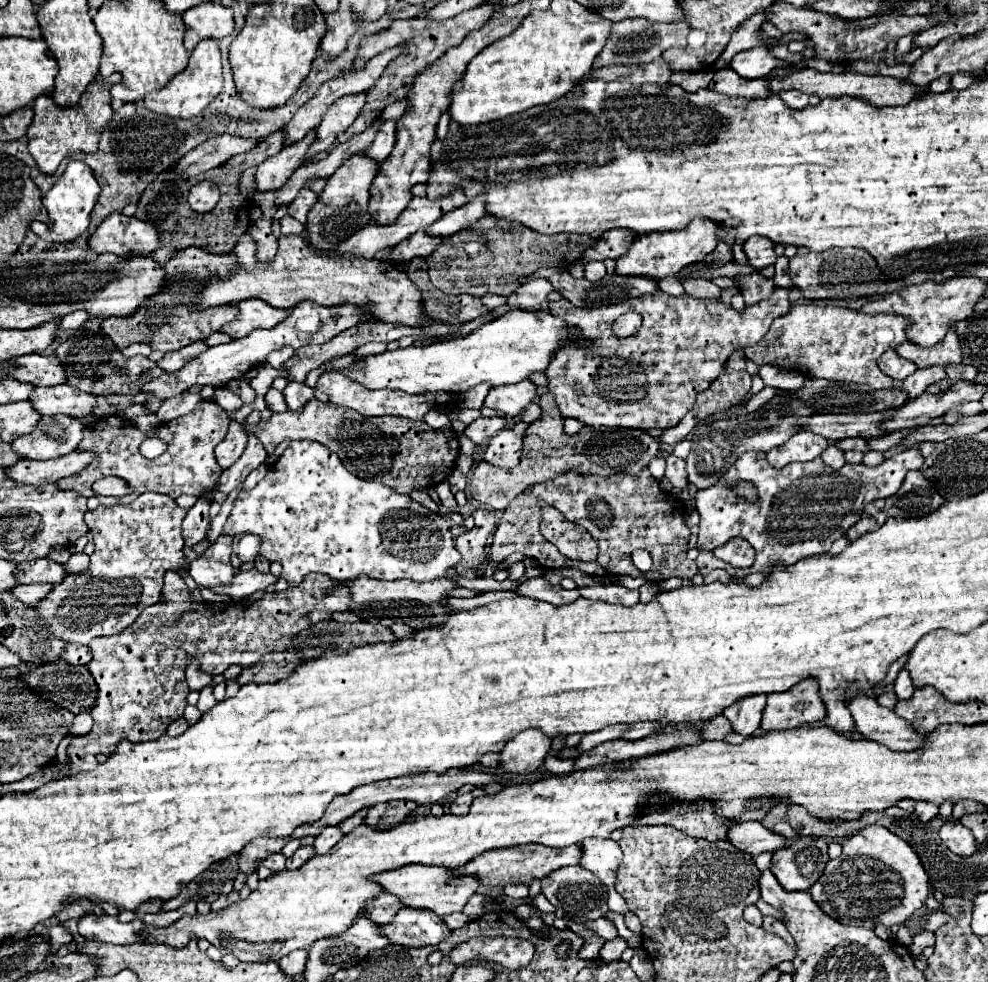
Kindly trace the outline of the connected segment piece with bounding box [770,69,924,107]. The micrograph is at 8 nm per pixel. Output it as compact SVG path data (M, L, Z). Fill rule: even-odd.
M800 69L796 73L790 73L786 79L778 79L778 77L770 77L770 91L778 93L782 89L800 89L808 95L816 93L820 99L826 97L858 97L868 101L870 105L876 107L884 107L884 105L906 105L910 103L914 97L920 97L924 93L922 87L910 83L910 81L902 81L896 77L882 77L882 75L864 75L864 73L854 73L854 71L844 71L844 73L820 73L814 69Z

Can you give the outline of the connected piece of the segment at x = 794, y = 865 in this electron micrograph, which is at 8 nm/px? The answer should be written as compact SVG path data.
M804 837L772 855L772 873L788 891L806 891L820 879L828 859L828 843L822 837Z

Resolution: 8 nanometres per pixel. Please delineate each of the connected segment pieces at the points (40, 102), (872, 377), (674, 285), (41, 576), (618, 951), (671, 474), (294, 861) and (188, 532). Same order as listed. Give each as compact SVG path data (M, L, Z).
M92 81L84 91L84 101L74 107L58 107L50 95L42 95L34 101L34 121L28 127L28 149L40 171L54 175L60 161L72 153L94 153L102 129L110 123L114 111L110 107L110 81Z
M792 305L786 315L774 319L760 343L746 347L746 357L756 365L768 363L794 369L804 377L820 377L840 383L856 379L858 375L856 383L860 385L870 385L874 390L888 389L894 381L880 371L878 359L886 349L896 349L898 343L906 343L908 327L910 321L902 315L864 315L836 305Z
M668 276L658 282L658 288L668 295L674 297L680 296L685 293L681 282L675 276Z
M34 559L20 563L16 571L18 583L62 583L66 577L66 569L62 563L50 559Z
M616 937L616 939L604 943L604 947L600 949L600 957L606 959L606 961L616 961L616 959L620 959L620 955L622 955L622 951L624 951L626 947L628 947L626 939Z
M670 455L666 459L666 477L676 489L686 489L686 469L684 469L684 459Z
M306 845L306 847L300 847L288 861L286 861L286 869L296 869L300 867L302 863L306 863L310 857L314 857L314 847L312 845Z
M200 497L192 509L188 509L184 523L182 523L182 535L188 547L200 543L206 537L206 531L210 527L208 521L208 507L210 507L210 499L208 497Z

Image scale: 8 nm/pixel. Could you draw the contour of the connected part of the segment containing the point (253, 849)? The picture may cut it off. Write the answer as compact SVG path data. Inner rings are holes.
M262 835L252 839L240 853L240 871L250 875L254 871L254 861L266 859L268 851L282 851L284 845L286 841L282 843L282 837L278 839L273 835Z

